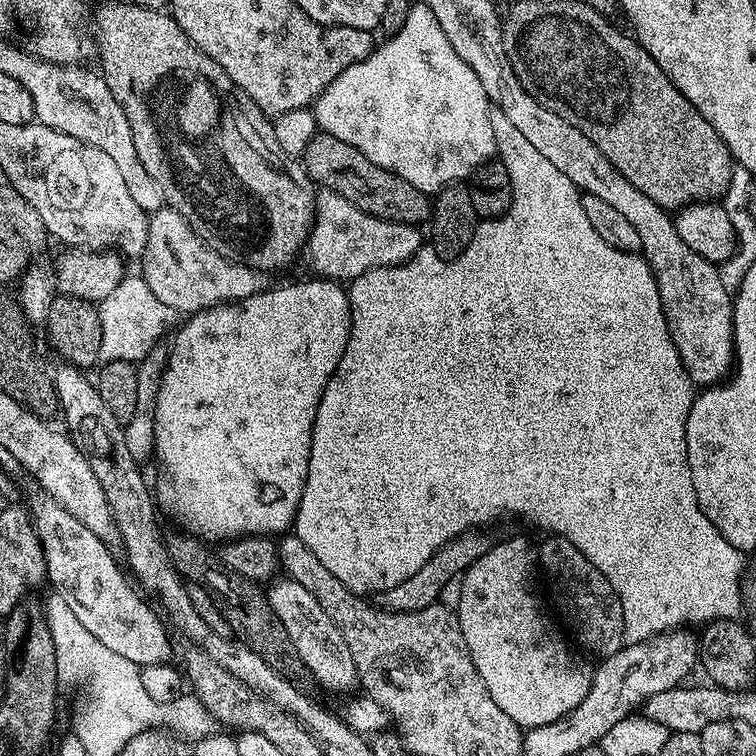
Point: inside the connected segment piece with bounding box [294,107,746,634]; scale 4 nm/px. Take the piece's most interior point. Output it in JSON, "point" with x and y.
{"point":[534,375]}

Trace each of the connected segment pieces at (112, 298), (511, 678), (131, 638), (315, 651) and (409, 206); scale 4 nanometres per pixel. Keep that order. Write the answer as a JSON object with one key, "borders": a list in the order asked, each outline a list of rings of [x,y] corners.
{"borders":[[[[126,274],[121,278],[118,286],[98,304],[100,321],[102,322],[102,346],[100,360],[130,360],[139,362],[151,347],[165,339],[168,327],[175,325],[178,313],[166,302],[155,296],[154,290],[146,286],[143,275]]],[[[504,540],[493,543],[490,550],[482,554],[472,565],[463,573],[460,584],[460,608],[458,607],[458,615],[460,618],[460,629],[462,630],[462,638],[466,638],[466,646],[470,650],[470,654],[474,658],[474,666],[478,670],[478,674],[482,674],[482,682],[486,682],[486,690],[490,690],[490,698],[494,698],[494,702],[498,702],[498,707],[506,714],[506,721],[516,723],[520,730],[537,728],[538,726],[546,726],[546,722],[558,722],[563,716],[570,715],[578,706],[578,702],[582,702],[582,698],[586,698],[586,694],[592,685],[593,665],[587,664],[583,660],[583,655],[575,656],[568,649],[568,644],[564,641],[564,636],[548,621],[546,613],[540,609],[540,604],[536,601],[536,596],[532,593],[532,588],[528,583],[532,580],[532,568],[534,572],[534,548],[527,544],[524,540]]],[[[36,490],[26,508],[44,551],[47,583],[52,583],[51,591],[62,597],[79,622],[107,649],[122,654],[123,658],[139,666],[169,663],[173,659],[169,629],[160,625],[161,617],[158,614],[156,617],[155,612],[132,589],[131,582],[124,577],[122,564],[120,569],[119,562],[112,557],[113,549],[106,547],[98,534],[86,530],[83,522],[43,491]]],[[[277,578],[267,585],[266,595],[274,614],[286,626],[286,634],[290,634],[290,642],[294,642],[294,652],[312,673],[313,681],[325,684],[328,688],[356,688],[358,677],[354,658],[350,658],[350,646],[346,646],[346,638],[342,638],[342,630],[338,630],[332,616],[322,610],[318,598],[306,590],[297,580]]],[[[320,132],[306,146],[302,163],[304,171],[320,188],[329,188],[342,198],[354,202],[358,210],[370,214],[374,218],[390,220],[394,224],[423,225],[432,215],[432,200],[429,193],[419,192],[410,182],[398,178],[398,174],[382,170],[382,166],[374,166],[366,154],[354,150],[354,146],[346,146],[342,138],[334,138],[328,132]]]]}

